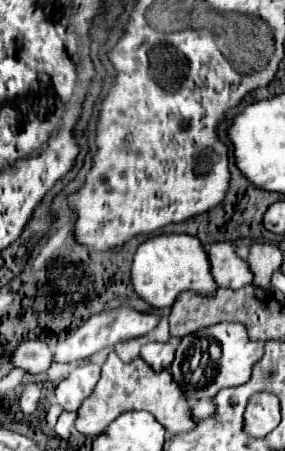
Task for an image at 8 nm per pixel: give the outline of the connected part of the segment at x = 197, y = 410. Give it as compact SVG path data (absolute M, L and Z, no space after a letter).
M212 397L200 399L200 401L192 403L190 407L192 407L192 415L194 415L194 417L208 417L208 415L212 415L212 411L214 411L214 409L212 409L212 407L214 407Z

